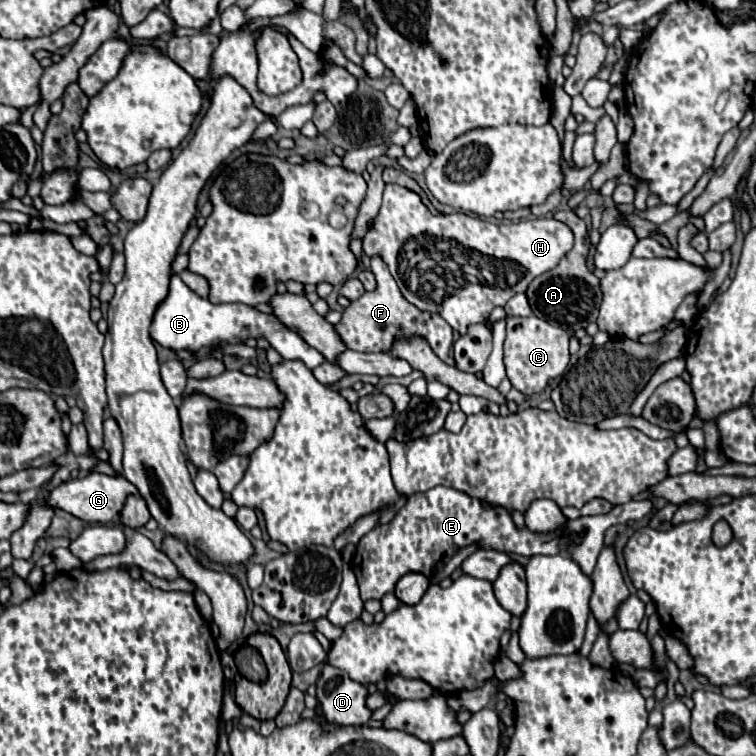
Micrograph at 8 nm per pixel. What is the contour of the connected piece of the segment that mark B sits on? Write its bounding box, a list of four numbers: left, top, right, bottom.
[150,274,326,370]

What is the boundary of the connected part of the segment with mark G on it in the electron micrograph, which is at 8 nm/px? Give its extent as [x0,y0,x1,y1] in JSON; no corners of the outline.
[46,472,136,524]

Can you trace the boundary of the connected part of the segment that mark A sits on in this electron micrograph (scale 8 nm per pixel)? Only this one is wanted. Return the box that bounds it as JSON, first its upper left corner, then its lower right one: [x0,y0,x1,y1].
[526,210,602,332]

